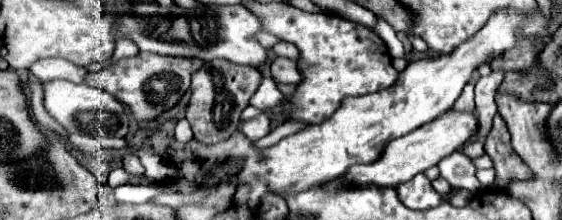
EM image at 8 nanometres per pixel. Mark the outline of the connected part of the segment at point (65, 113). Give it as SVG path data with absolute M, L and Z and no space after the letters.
M54 79L42 83L44 109L68 131L92 137L126 137L128 135L128 115L124 105L100 87L86 83L72 83L64 79Z

